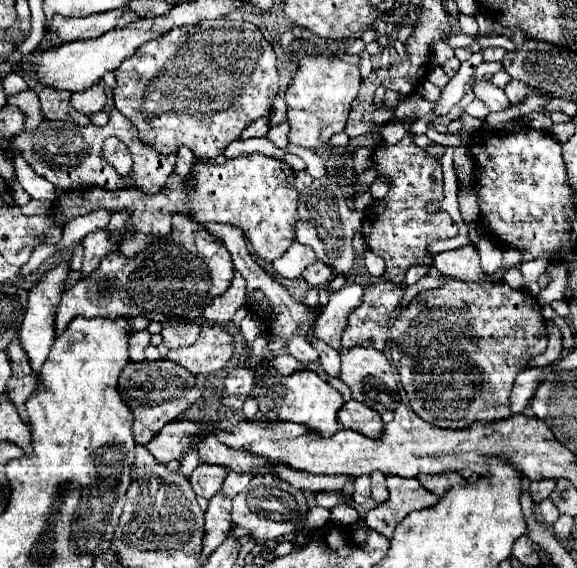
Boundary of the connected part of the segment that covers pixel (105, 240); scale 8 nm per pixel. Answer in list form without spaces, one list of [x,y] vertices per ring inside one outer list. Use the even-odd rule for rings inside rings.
[[[97,229],[93,233],[89,233],[85,239],[83,239],[83,249],[85,249],[85,257],[83,257],[83,269],[81,269],[81,277],[85,275],[91,275],[101,259],[107,255],[107,253],[113,253],[117,251],[117,245],[115,241],[111,241],[107,229]]]

